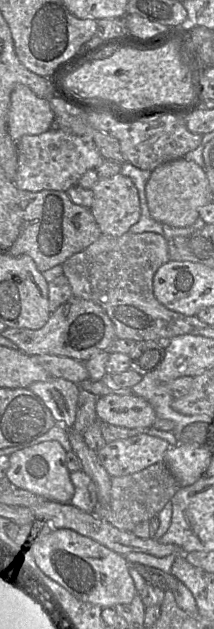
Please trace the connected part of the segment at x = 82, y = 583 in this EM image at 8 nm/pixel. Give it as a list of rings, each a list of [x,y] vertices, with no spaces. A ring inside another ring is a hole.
[[[53,529],[35,542],[30,551],[47,576],[84,602],[114,608],[118,604],[130,603],[138,595],[125,556],[71,529]]]

